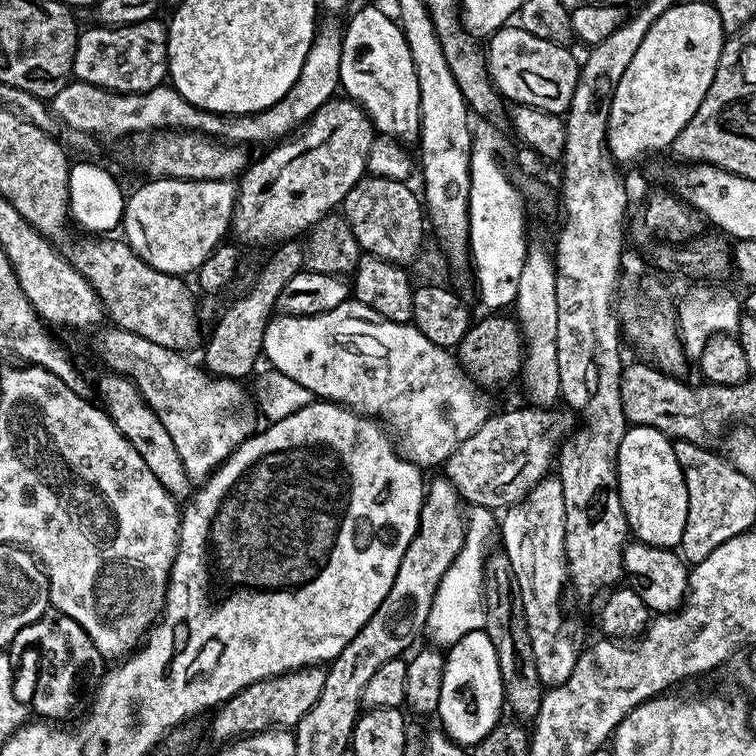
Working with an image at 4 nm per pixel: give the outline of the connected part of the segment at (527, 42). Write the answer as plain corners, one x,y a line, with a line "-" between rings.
505,26
493,32
487,41
486,59
492,82
505,101
517,100
516,104
525,108
541,108
543,112
564,114
571,109
576,88
580,85
581,65
578,60
576,64
575,58
568,51
565,45
555,44
546,38
534,38
534,34
522,30
519,26

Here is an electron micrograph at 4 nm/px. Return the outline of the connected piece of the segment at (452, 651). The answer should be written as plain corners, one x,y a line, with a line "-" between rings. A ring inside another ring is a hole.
481,630
466,634
457,644
447,649
442,674
442,698
438,702
438,720
441,720
443,731
449,740
455,740
461,746
475,746
484,739
484,696
503,697
502,674
498,670
498,654
494,650
494,642
490,642
487,632

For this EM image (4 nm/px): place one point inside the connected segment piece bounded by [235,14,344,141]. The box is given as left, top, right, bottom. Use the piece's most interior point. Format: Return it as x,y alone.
318,82

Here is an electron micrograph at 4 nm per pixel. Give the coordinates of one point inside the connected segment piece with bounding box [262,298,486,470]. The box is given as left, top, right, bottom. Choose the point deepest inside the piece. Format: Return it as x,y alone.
351,356

